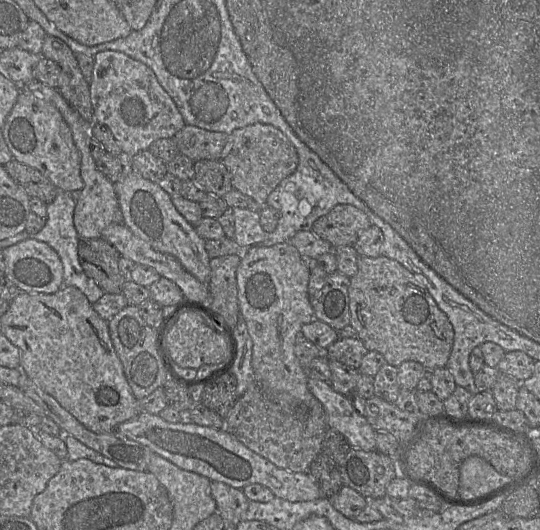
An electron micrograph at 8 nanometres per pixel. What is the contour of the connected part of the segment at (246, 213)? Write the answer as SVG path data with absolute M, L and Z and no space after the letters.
M245 208L230 209L235 219L234 240L242 249L261 244L269 233L260 224L260 212Z

